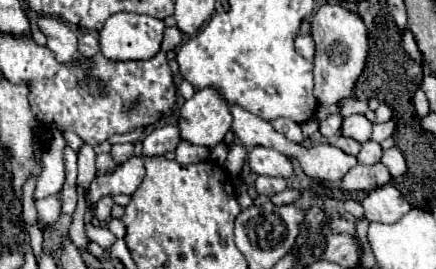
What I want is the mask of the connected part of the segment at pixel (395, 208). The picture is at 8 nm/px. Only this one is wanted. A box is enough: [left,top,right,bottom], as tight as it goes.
[361,185,411,223]

